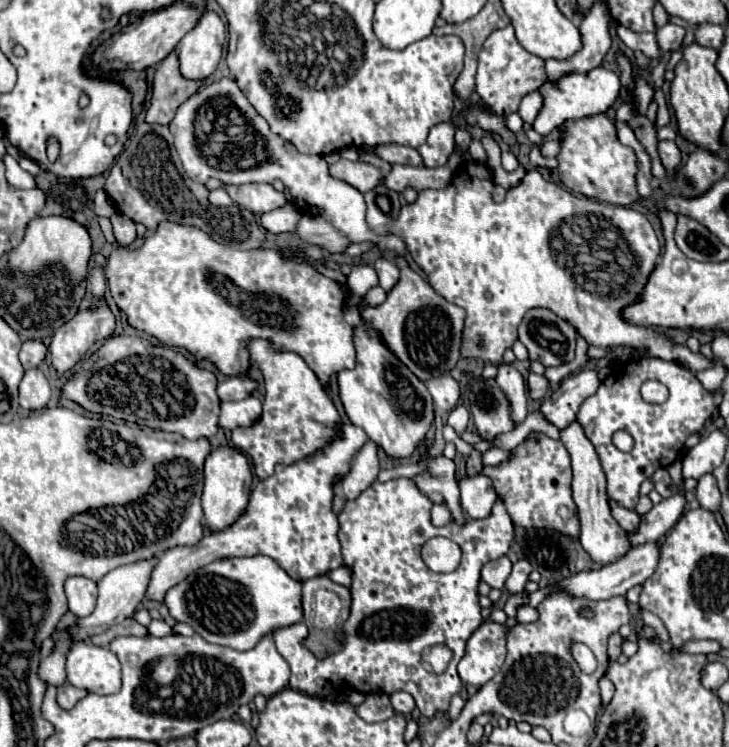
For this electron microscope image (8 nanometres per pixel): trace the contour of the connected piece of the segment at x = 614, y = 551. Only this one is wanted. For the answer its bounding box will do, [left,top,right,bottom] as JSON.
[561,421,629,565]

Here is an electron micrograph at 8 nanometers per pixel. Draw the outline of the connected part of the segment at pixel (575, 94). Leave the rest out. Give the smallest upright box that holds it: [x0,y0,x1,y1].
[533,67,621,137]

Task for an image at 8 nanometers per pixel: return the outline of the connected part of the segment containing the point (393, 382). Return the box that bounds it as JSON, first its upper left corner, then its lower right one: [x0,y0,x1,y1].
[337,325,435,457]

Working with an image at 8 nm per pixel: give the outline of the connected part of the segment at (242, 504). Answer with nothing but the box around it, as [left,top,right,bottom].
[203,445,251,531]

